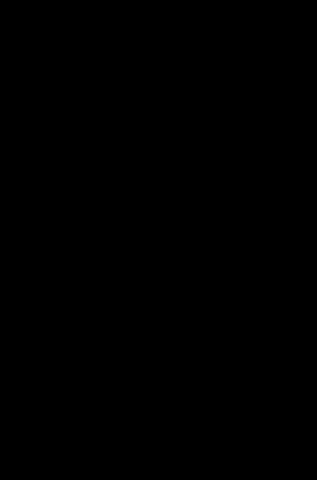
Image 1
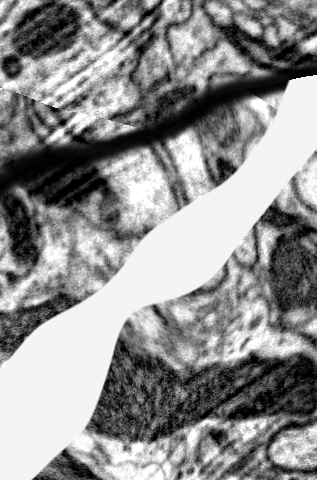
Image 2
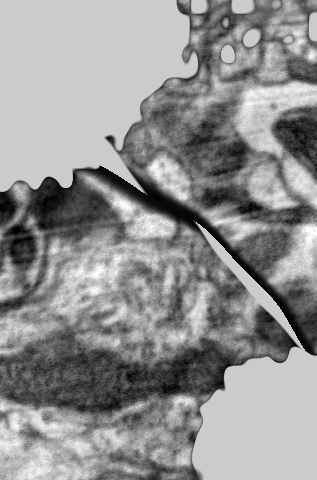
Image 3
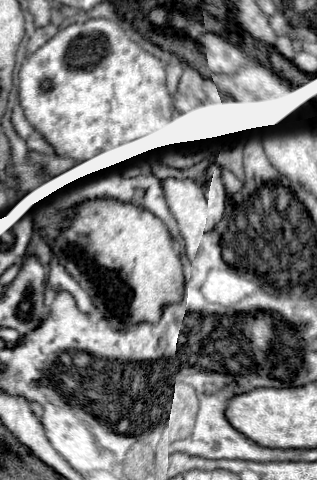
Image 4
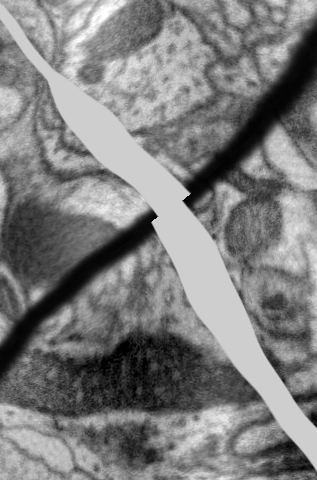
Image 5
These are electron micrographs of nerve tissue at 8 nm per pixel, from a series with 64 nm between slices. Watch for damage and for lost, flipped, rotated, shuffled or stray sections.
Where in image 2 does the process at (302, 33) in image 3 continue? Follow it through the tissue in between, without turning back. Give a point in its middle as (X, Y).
(247, 24)

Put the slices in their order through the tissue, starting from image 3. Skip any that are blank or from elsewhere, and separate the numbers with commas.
3, 5, 2, 4

